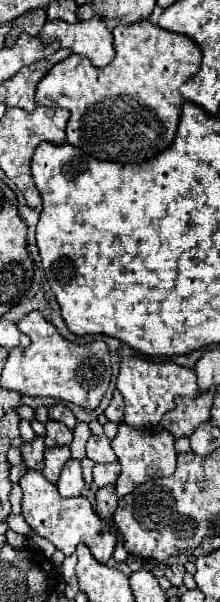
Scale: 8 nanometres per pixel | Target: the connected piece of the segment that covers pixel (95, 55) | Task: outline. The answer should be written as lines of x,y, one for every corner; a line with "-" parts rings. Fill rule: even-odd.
101,17
73,23
73,41
69,41
69,49
73,53
85,55
97,67
109,65
115,57
113,35

